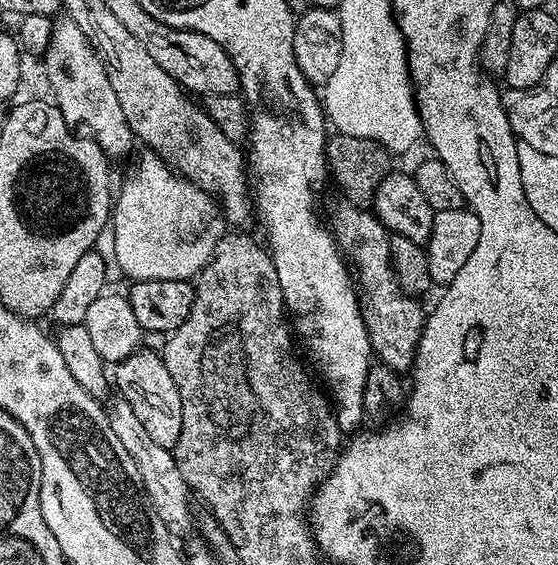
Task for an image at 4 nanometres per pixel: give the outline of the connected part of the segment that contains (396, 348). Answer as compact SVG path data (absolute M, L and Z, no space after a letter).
M339 199L336 203L329 225L335 242L353 270L372 354L378 364L391 368L398 375L405 374L406 369L408 372L415 364L415 349L423 334L425 309L419 306L422 304L416 298L403 293L397 283L391 266L392 234L387 232L370 208L358 209L346 199Z

